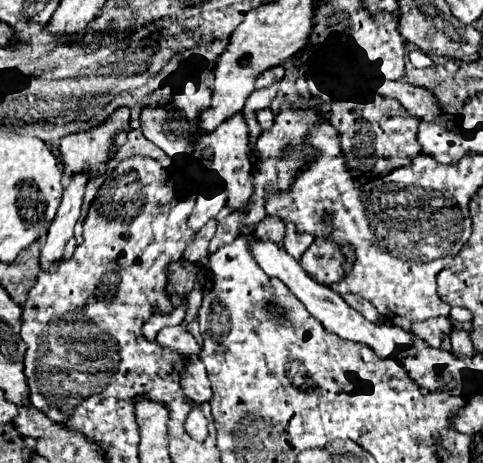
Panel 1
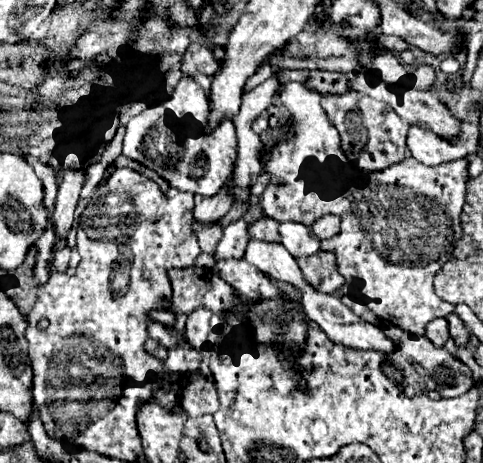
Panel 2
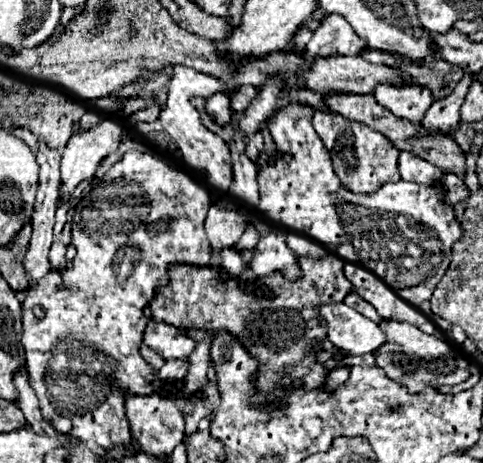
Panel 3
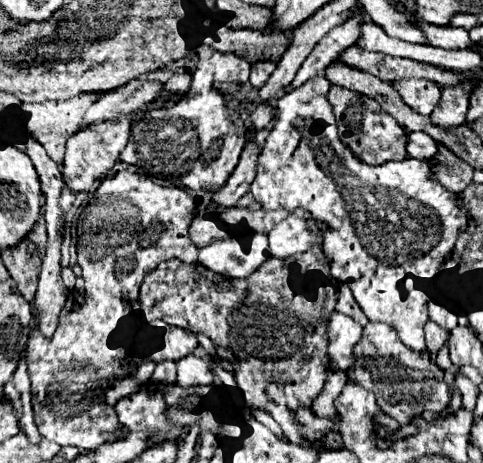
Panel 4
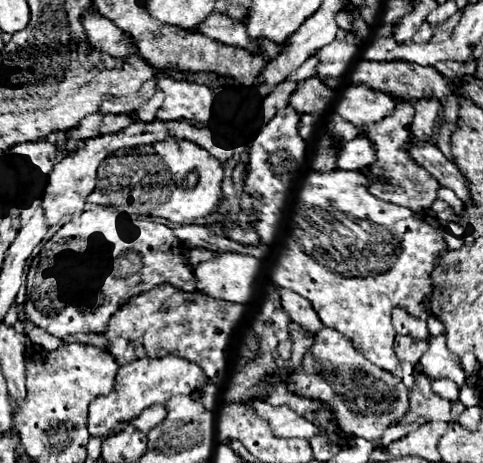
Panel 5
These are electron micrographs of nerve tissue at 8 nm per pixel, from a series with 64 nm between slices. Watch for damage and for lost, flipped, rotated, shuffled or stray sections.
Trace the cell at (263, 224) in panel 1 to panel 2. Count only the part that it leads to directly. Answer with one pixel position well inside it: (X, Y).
(266, 228)

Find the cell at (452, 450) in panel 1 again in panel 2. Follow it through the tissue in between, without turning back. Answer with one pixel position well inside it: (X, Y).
(474, 446)

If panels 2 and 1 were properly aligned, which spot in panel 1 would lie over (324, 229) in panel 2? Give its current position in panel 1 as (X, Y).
(321, 221)

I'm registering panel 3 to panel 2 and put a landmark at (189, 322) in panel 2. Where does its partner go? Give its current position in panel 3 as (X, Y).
(192, 329)

